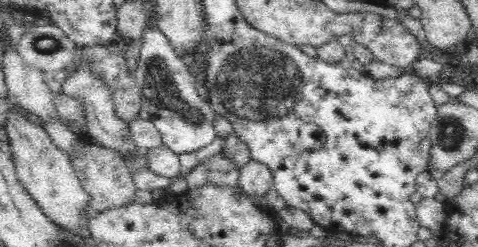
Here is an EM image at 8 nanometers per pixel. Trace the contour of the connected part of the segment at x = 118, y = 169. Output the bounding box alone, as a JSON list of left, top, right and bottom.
[71,143,137,212]

